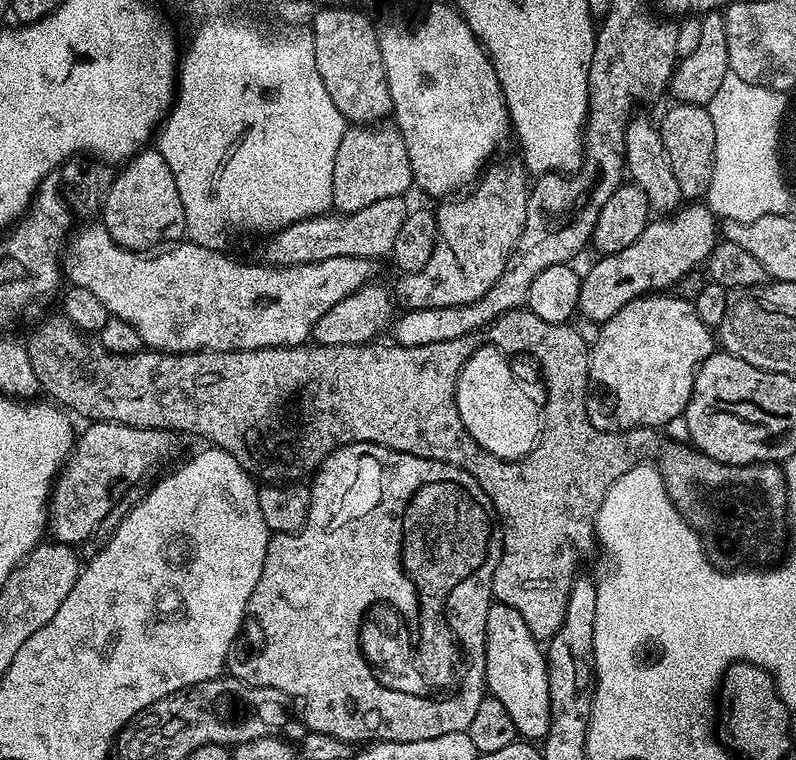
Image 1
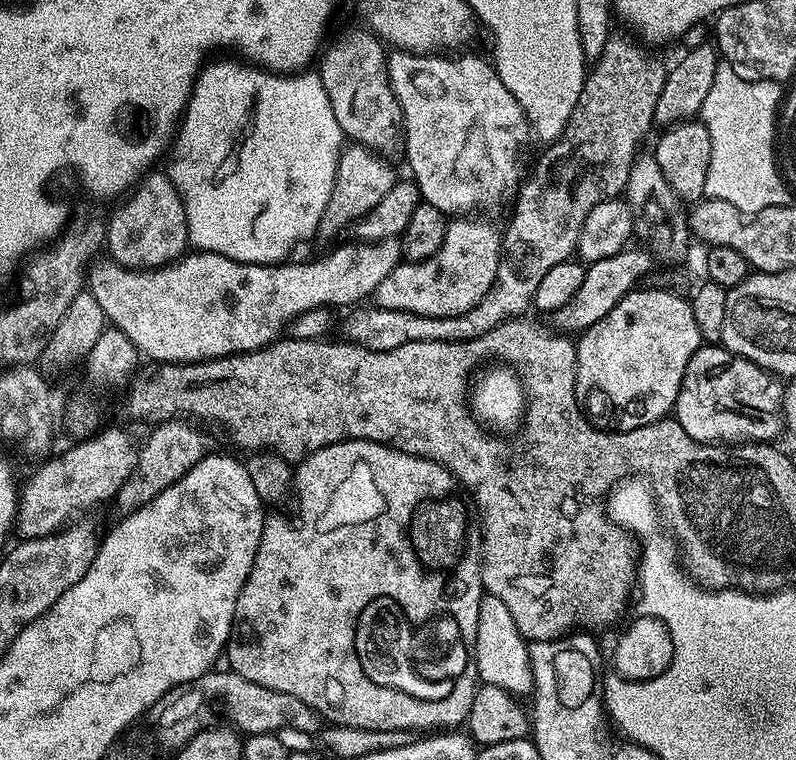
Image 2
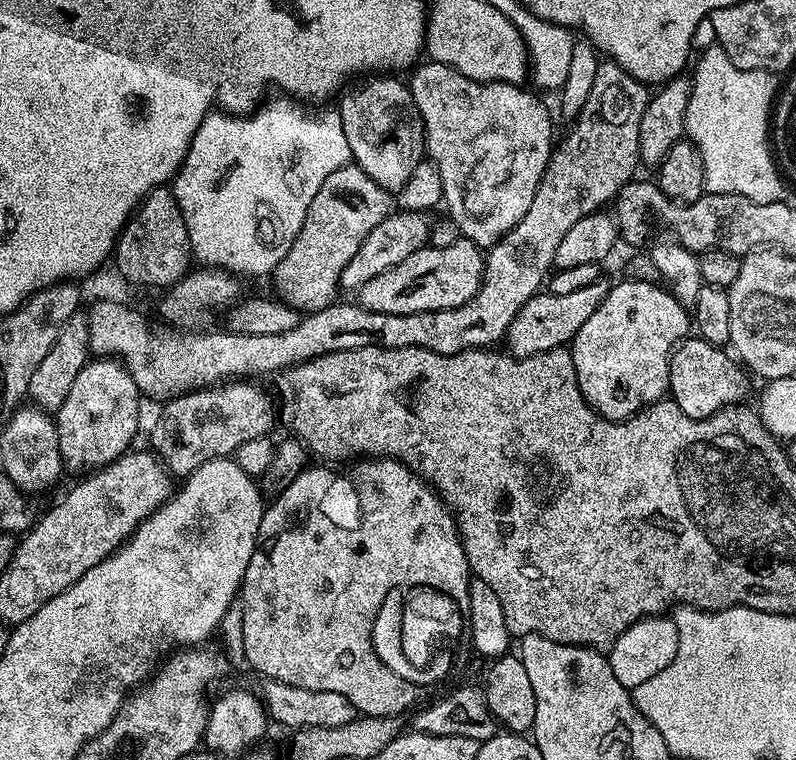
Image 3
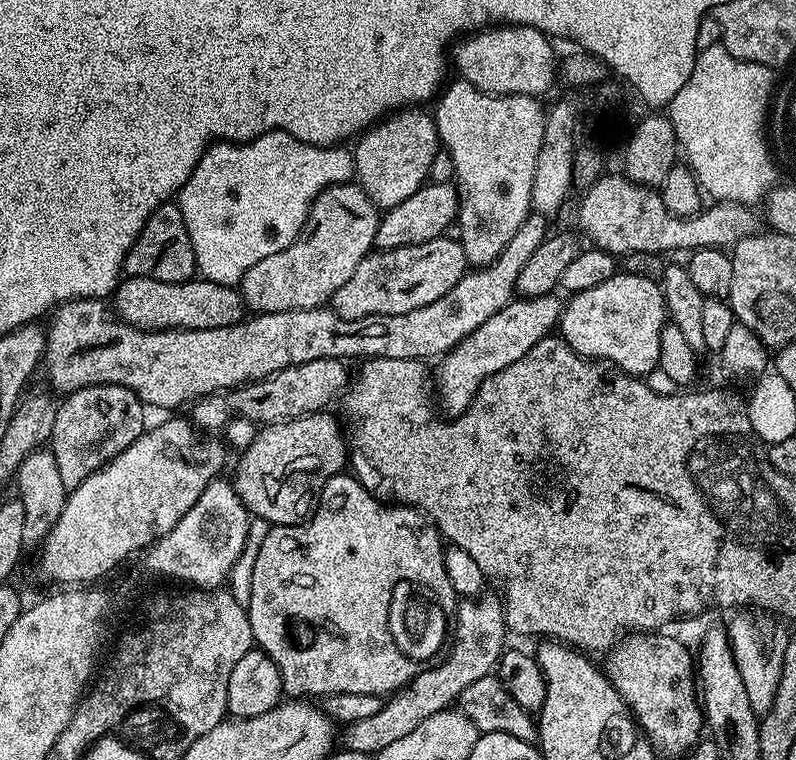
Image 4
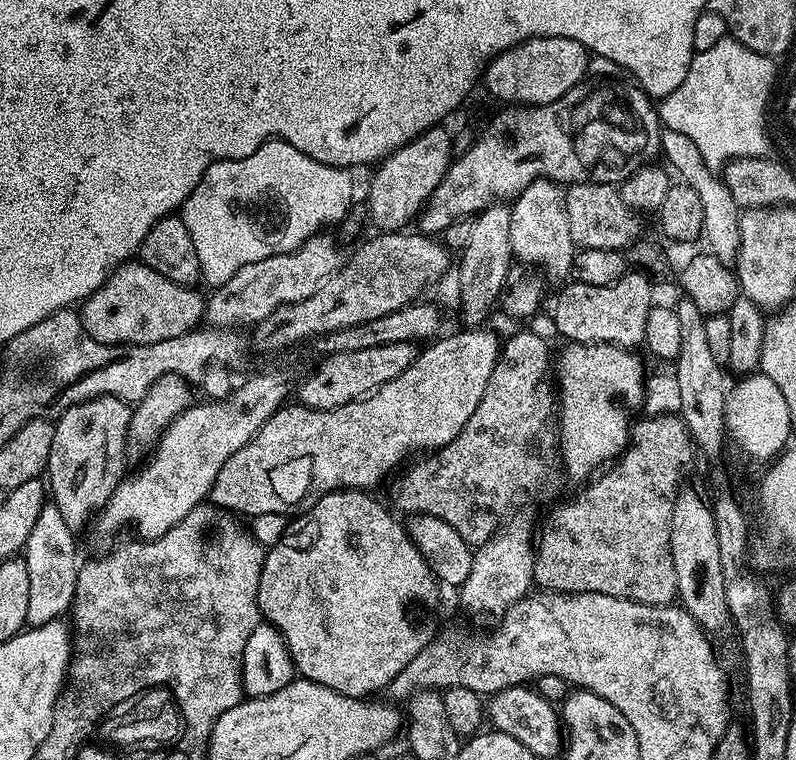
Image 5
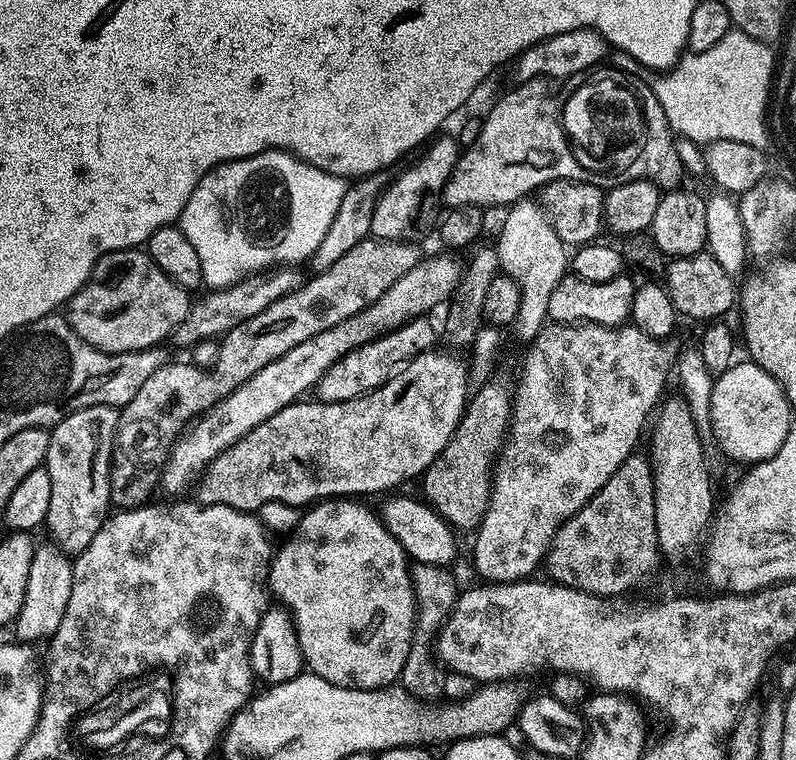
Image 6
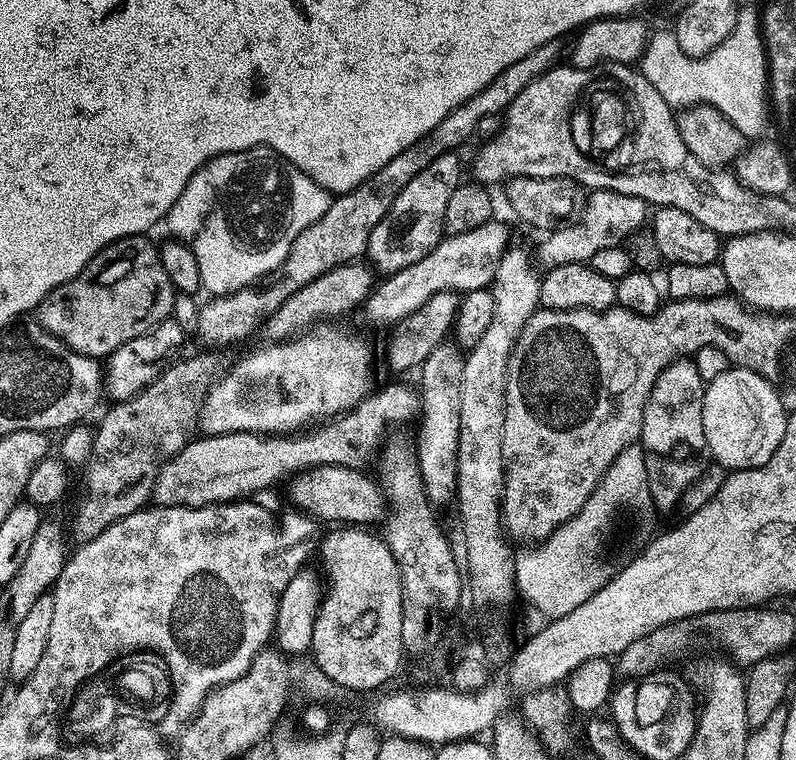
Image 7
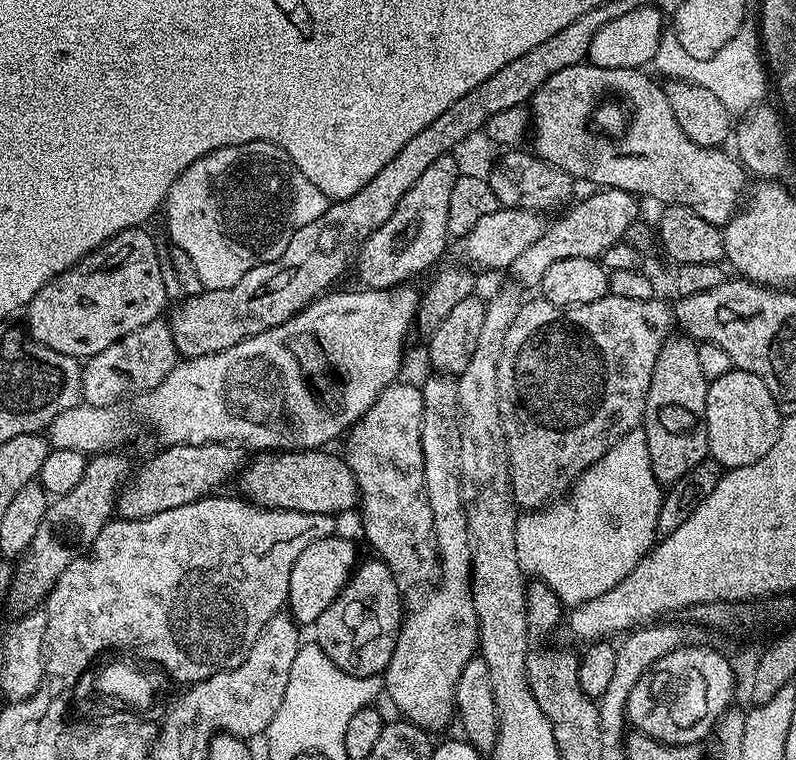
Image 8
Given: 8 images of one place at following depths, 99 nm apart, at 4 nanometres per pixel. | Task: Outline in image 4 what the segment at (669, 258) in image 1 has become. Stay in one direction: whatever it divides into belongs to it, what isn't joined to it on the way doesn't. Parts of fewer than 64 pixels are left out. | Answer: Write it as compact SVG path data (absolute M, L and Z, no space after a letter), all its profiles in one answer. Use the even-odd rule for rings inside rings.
M549 294L514 298L505 308L498 310L494 318L488 318L482 326L478 326L478 330L474 330L474 334L458 342L458 346L444 355L437 363L440 365L436 372L434 368L434 392L438 397L439 407L444 407L443 411L449 417L458 417L468 409L486 378L498 374L498 370L506 370L506 366L518 362L518 358L534 350L538 342L557 331L562 311L562 300L558 297L559 295Z

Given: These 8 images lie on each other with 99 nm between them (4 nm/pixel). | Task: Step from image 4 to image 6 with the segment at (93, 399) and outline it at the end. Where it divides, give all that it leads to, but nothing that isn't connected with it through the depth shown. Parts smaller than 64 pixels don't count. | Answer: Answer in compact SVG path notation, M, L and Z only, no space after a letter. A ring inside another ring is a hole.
M108 404L86 406L62 418L62 422L58 422L48 433L50 446L46 450L43 467L47 468L50 474L50 510L46 514L44 524L52 535L51 543L68 558L79 556L82 550L86 550L86 546L90 546L90 542L94 542L94 534L98 534L98 530L110 515L112 443L119 421L119 411Z

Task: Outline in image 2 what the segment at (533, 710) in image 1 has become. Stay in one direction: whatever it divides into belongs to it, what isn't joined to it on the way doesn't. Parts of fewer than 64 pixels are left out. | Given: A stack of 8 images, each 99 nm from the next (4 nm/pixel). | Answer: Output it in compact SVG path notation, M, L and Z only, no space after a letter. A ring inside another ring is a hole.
M484 595L478 606L478 630L474 638L474 658L476 659L476 675L485 684L502 686L518 698L524 698L532 691L532 667L528 661L529 641L514 626L514 617L510 615L510 609L502 603L502 598Z

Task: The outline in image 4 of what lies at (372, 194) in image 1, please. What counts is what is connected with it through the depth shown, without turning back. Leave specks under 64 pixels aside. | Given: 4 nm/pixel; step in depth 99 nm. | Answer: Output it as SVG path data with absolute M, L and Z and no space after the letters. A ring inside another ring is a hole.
M359 183L335 184L320 192L308 212L308 221L296 235L294 242L290 242L286 250L278 250L278 254L270 254L270 258L254 262L254 266L250 266L250 270L246 270L246 274L240 279L238 291L244 299L245 309L259 314L310 310L327 305L338 286L345 284L354 274L354 270L358 270L358 262L362 262L373 251L380 218L381 213L375 202L364 193Z

